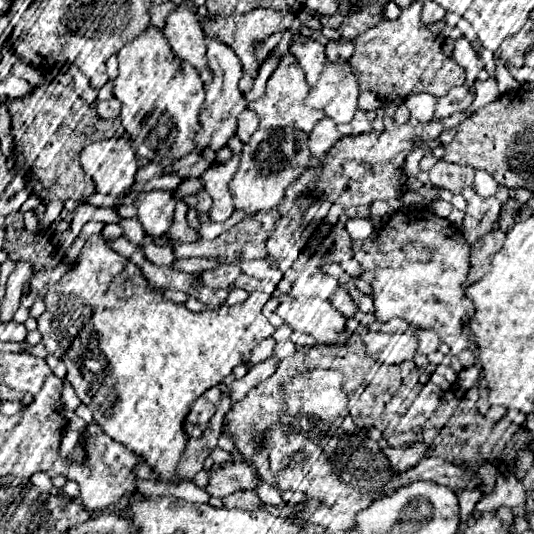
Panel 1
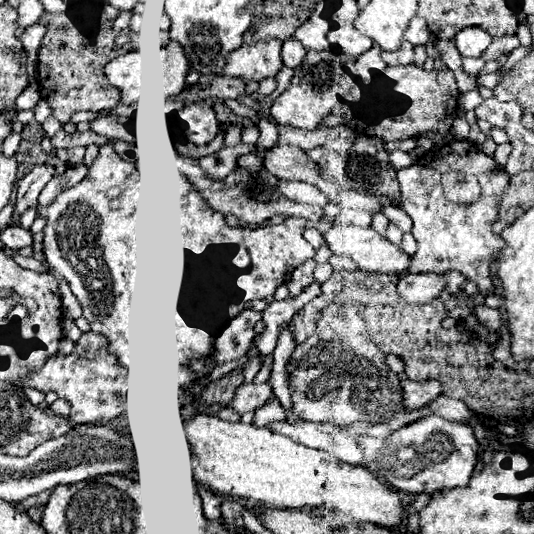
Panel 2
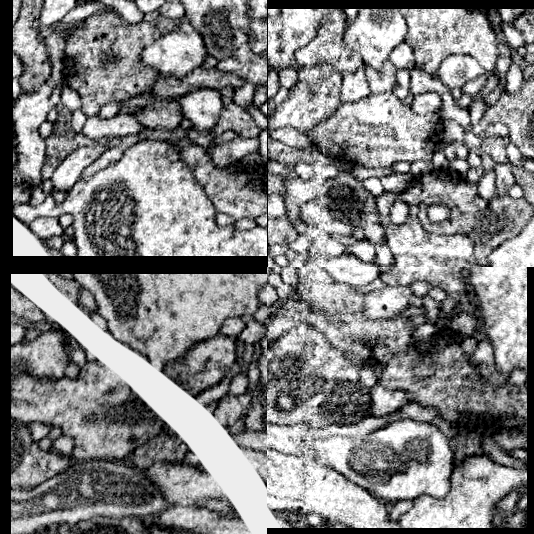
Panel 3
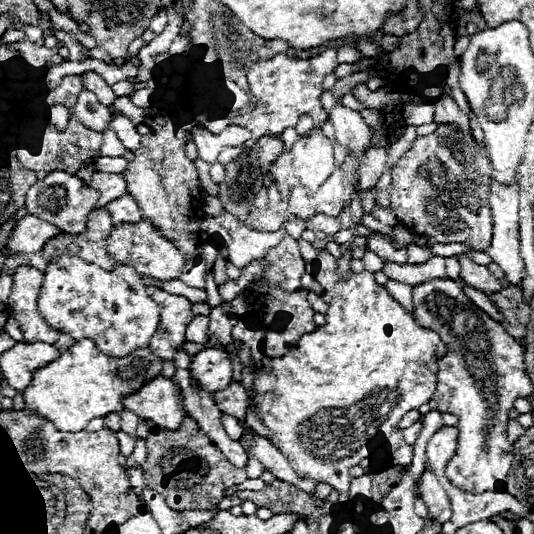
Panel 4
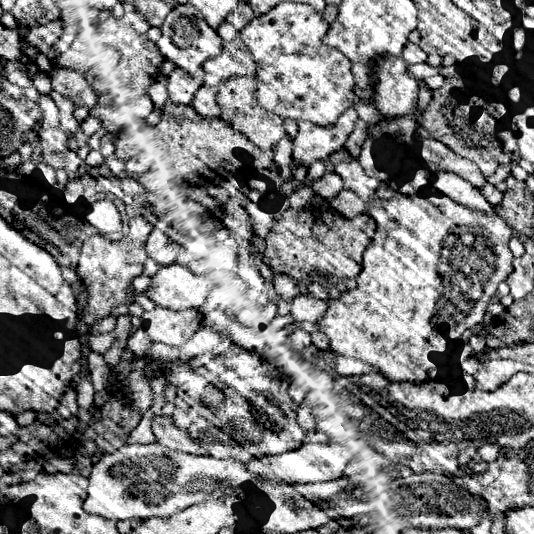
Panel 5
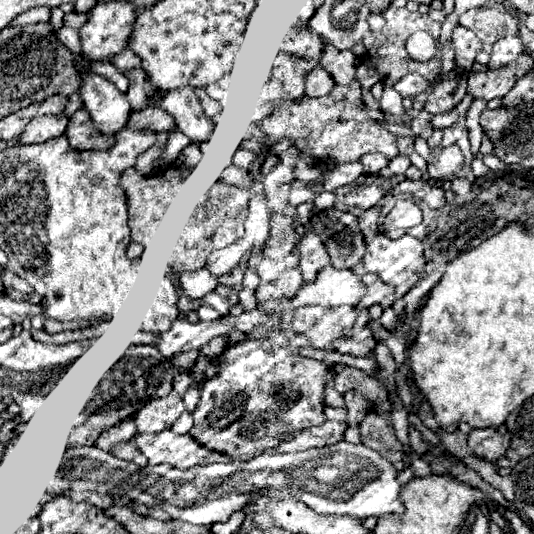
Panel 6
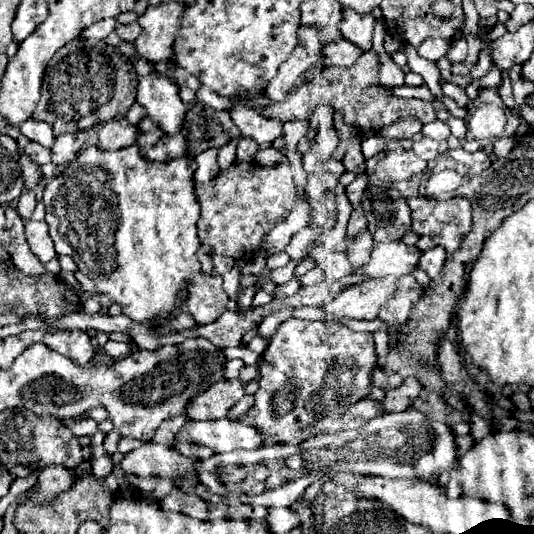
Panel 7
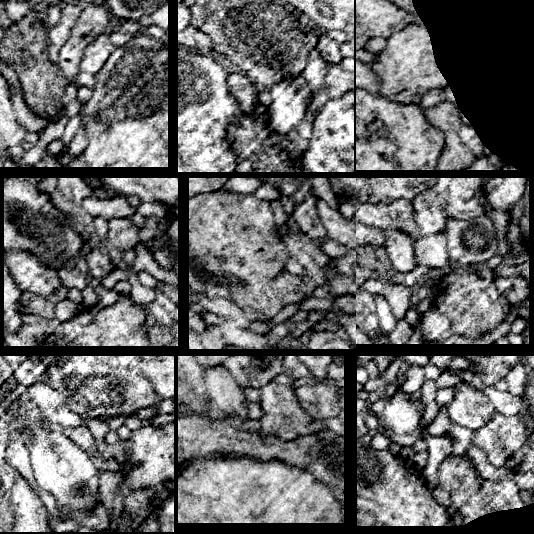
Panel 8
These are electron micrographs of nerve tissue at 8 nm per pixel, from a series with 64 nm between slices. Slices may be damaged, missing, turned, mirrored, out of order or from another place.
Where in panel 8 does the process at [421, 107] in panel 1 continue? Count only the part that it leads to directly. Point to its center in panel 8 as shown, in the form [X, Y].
[435, 327]

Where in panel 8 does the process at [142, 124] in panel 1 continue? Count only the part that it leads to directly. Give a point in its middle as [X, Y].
[419, 59]

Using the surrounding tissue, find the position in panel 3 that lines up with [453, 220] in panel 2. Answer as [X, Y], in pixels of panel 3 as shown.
[434, 246]

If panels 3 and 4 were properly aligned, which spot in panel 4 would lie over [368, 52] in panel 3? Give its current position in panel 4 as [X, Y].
[91, 202]

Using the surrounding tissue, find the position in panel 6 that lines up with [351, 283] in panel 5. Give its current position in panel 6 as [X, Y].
[138, 242]

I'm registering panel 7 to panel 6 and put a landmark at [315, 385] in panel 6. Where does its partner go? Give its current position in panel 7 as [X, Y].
[371, 356]

